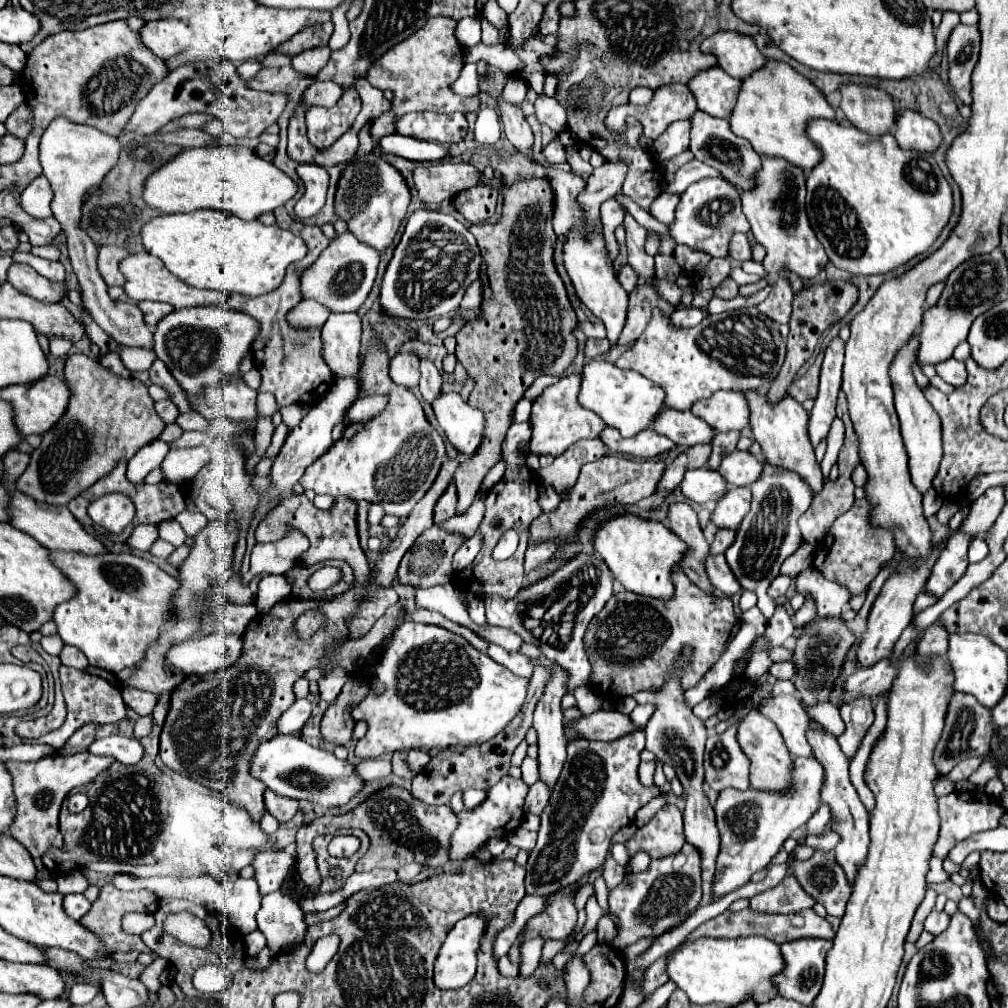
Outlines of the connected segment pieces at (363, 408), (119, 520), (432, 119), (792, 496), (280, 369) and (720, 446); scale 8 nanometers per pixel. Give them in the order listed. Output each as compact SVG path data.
M364 398L364 400L356 400L348 410L346 410L346 424L350 422L358 422L358 420L366 420L370 416L374 416L376 412L380 412L384 408L386 398Z
M106 494L88 506L90 518L112 534L120 534L134 518L136 508L124 494Z
M414 112L396 118L396 132L404 136L412 136L418 140L428 142L462 142L468 124L464 114L428 114L428 112Z
M768 462L762 466L764 470L760 478L750 486L752 508L742 520L734 544L726 550L726 562L730 568L744 568L744 572L748 572L748 590L756 592L760 604L768 604L768 612L764 612L764 616L770 620L776 602L766 594L766 588L778 576L782 562L804 544L798 518L810 508L814 492L808 482L804 482L804 478L792 470L784 470L782 466L772 466Z
M276 208L274 210L276 216L276 224L280 228L286 228L294 234L298 234L302 240L306 240L308 244L308 254L300 260L300 262L292 262L286 270L286 276L282 280L282 284L264 294L264 296L246 296L246 294L230 294L226 300L228 310L240 310L246 314L252 314L256 320L262 322L260 334L256 338L256 342L252 344L252 352L254 352L254 360L258 364L258 370L262 374L262 386L258 392L272 392L276 396L278 406L288 406L288 404L296 404L296 402L316 402L334 382L330 368L324 364L320 350L322 350L322 342L320 342L320 330L294 330L286 324L286 312L296 306L302 298L300 298L300 284L298 278L302 274L302 270L306 266L310 266L320 252L330 244L328 238L322 234L320 228L316 226L306 226L302 222L294 222L288 214L286 208Z
M732 430L732 432L718 432L712 440L712 456L708 460L708 466L712 470L716 470L716 466L720 464L720 458L724 458L726 454L730 454L736 444L738 444L738 438L740 438L740 432L738 430Z

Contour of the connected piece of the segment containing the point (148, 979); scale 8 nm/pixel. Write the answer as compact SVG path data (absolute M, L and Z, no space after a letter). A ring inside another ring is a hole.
M156 958L150 966L146 966L140 974L140 982L150 990L150 992L158 992L160 988L160 974L164 972L164 968L168 966L168 962L164 958Z

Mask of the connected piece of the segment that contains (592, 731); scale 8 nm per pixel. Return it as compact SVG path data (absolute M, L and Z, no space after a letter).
M600 710L572 720L572 730L588 740L614 740L630 734L634 728L638 726L634 726L626 714L616 710Z

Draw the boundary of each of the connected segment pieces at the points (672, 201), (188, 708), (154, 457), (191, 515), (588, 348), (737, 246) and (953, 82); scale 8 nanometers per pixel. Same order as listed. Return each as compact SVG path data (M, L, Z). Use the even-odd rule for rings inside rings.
M672 192L660 194L660 198L652 202L652 216L664 224L672 224L678 202L680 202L680 194L672 194Z
M358 590L322 600L286 598L276 602L268 614L254 618L244 632L242 654L232 666L212 674L186 676L172 692L170 710L160 734L162 762L196 782L206 782L206 786L220 790L230 802L242 804L254 824L260 824L266 786L248 774L248 758L252 758L252 750L260 742L276 736L278 716L296 700L292 692L294 682L318 664L324 650L336 638L348 638L344 620L356 610L360 598L362 594ZM310 608L324 610L332 618L332 630L328 634L316 634L312 642L300 642L292 620Z
M156 440L152 444L140 448L140 452L130 462L127 462L128 480L136 485L144 483L144 476L160 466L160 462L168 454L168 450L170 450L170 446L162 440Z
M184 510L182 514L176 516L176 520L182 524L184 532L192 538L200 528L204 528L206 524L206 516L200 514L200 512L192 512L192 510Z
M588 338L586 344L584 344L584 356L586 358L596 358L604 352L608 352L612 348L612 342L608 338L604 340L598 340L598 338Z
M734 234L734 236L732 236L730 248L728 248L728 256L732 256L734 260L740 260L740 262L750 260L752 250L750 250L750 244L748 244L746 234Z
M958 24L948 40L948 80L956 98L970 104L970 76L978 62L980 32L978 26Z

